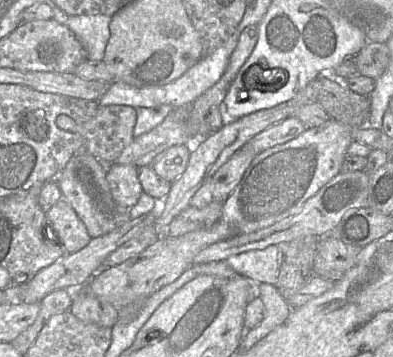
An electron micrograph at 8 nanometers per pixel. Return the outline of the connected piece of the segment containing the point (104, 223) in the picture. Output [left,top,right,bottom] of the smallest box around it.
[54,152,130,239]

